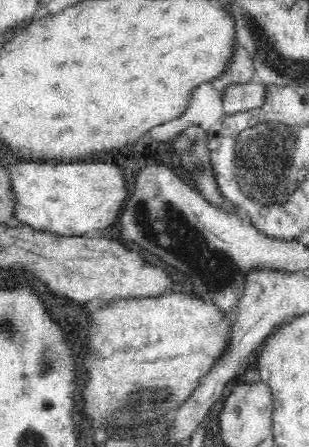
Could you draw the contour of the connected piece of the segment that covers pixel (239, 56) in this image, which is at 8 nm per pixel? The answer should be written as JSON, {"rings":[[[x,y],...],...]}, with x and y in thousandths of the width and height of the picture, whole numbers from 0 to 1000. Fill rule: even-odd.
{"rings":[[[770,92],[748,96],[748,119],[735,128],[735,141],[722,154],[683,172],[680,186],[696,199],[715,206],[715,199],[741,186],[796,186],[825,170],[822,136],[806,116]]]}

